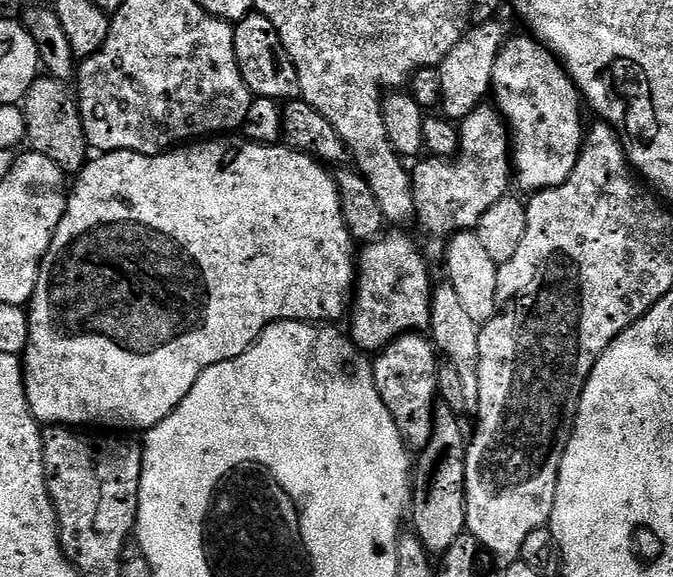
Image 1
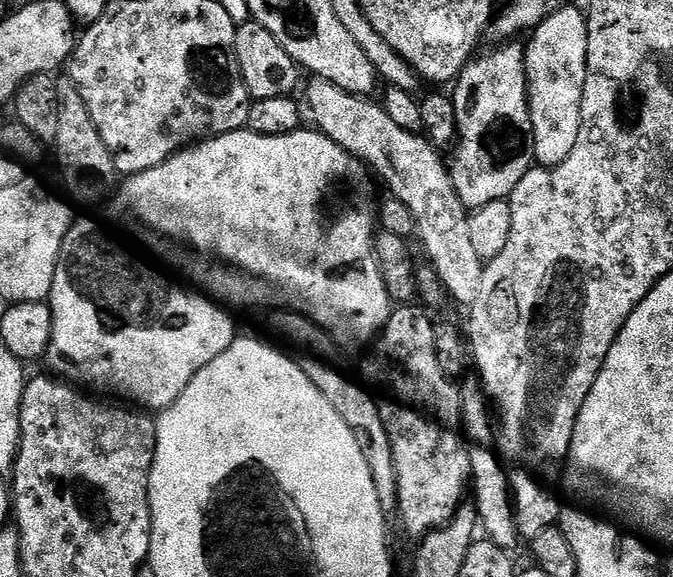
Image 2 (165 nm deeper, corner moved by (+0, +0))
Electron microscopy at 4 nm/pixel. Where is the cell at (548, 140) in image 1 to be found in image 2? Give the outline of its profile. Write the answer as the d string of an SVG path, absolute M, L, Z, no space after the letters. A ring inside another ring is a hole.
M575 6L548 16L531 33L526 44L528 105L534 122L536 159L543 167L552 168L566 158L578 142L582 118L582 94L586 86L588 57L588 21Z

